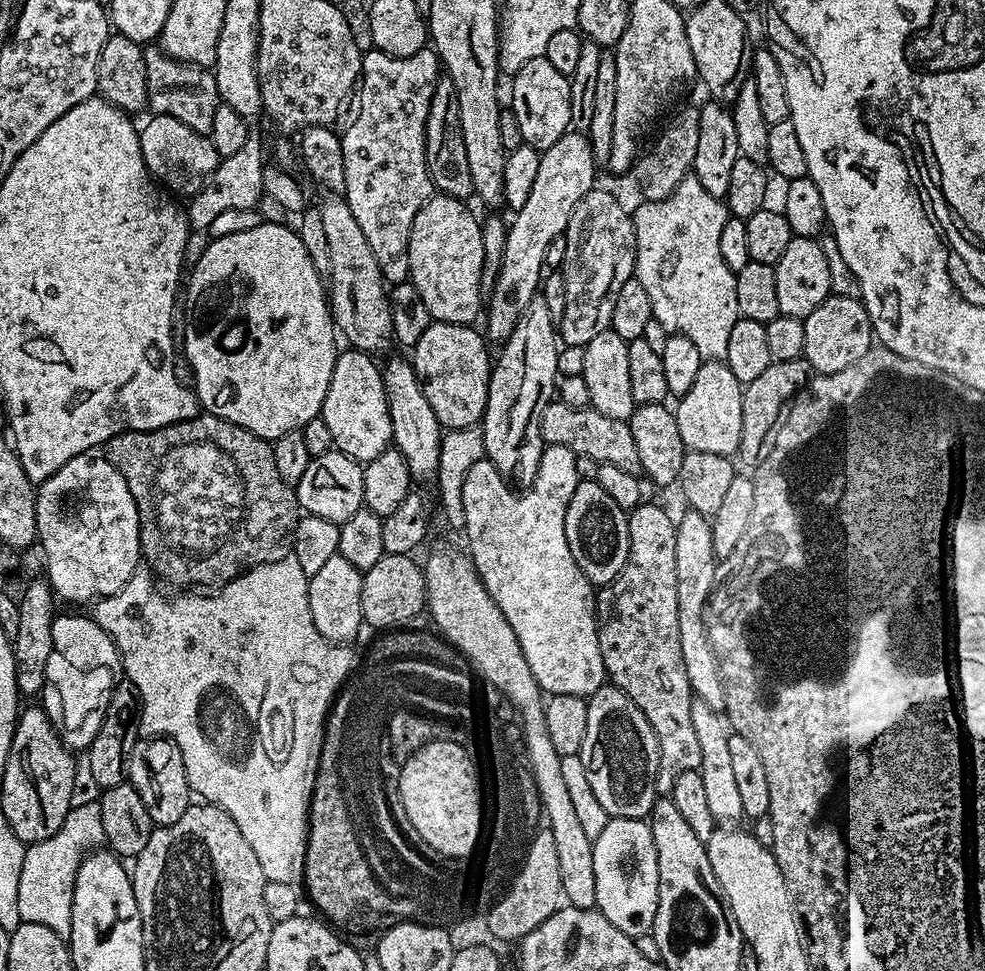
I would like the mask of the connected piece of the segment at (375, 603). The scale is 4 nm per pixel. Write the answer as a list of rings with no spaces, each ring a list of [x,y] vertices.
[[[385,554],[364,573],[362,582],[362,614],[364,623],[370,629],[391,630],[413,623],[412,620],[426,608],[428,585],[424,579],[424,570],[415,564],[412,556],[402,554]]]

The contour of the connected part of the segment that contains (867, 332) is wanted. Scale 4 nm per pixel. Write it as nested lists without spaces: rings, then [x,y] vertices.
[[[828,296],[818,310],[814,310],[803,320],[806,330],[806,346],[803,359],[808,361],[808,367],[816,374],[834,374],[838,370],[846,370],[866,350],[874,346],[872,323],[863,303],[854,296]]]

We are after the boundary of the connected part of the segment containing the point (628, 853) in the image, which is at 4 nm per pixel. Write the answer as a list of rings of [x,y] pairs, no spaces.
[[[617,816],[609,819],[606,830],[598,834],[598,838],[593,840],[594,850],[594,882],[598,889],[596,908],[622,934],[633,938],[646,936],[651,933],[654,926],[654,914],[658,914],[658,854],[654,850],[654,834],[652,825],[647,819],[631,820]]]

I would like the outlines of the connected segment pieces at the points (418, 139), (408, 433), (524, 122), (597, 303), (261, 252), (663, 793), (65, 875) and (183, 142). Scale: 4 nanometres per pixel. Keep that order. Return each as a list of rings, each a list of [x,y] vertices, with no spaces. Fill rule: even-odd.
[[[428,46],[418,54],[410,54],[409,56],[391,56],[385,52],[375,50],[365,51],[360,61],[360,78],[358,81],[360,105],[356,108],[356,117],[349,122],[348,129],[343,129],[340,137],[340,141],[342,142],[342,158],[346,162],[346,186],[342,195],[347,200],[350,211],[354,214],[354,219],[358,222],[358,227],[362,229],[362,235],[365,236],[366,243],[370,245],[370,250],[378,262],[378,270],[382,270],[384,280],[389,285],[405,283],[410,277],[410,250],[408,249],[410,230],[414,226],[414,218],[418,214],[418,210],[434,192],[432,179],[426,166],[424,135],[426,134],[426,118],[430,114],[430,98],[434,98],[434,86],[439,82],[441,75],[442,65],[440,57]]]
[[[396,356],[393,360],[383,361],[382,371],[386,402],[390,406],[392,444],[400,451],[402,458],[406,458],[406,466],[410,470],[413,481],[435,481],[442,429],[438,418],[434,418],[434,410],[430,407],[430,402],[426,402],[426,394],[422,394],[422,386],[418,382],[418,374],[412,369],[412,361]]]
[[[545,56],[526,62],[511,77],[512,104],[510,110],[518,118],[524,143],[541,150],[554,146],[570,128],[570,79],[558,74]]]
[[[600,186],[593,187],[574,206],[566,236],[566,256],[562,271],[566,282],[566,310],[558,322],[558,336],[565,345],[584,347],[598,334],[609,331],[614,314],[614,298],[636,270],[636,235],[629,209],[624,209]]]
[[[264,223],[252,230],[218,237],[209,244],[208,252],[212,255],[209,257],[223,258],[227,263],[245,268],[252,275],[252,284],[250,296],[243,302],[242,323],[246,334],[240,349],[228,353],[217,341],[200,338],[200,344],[196,344],[196,336],[192,336],[192,348],[182,353],[192,367],[195,399],[207,415],[234,422],[234,426],[242,426],[269,442],[287,432],[299,432],[306,422],[323,413],[338,355],[338,332],[333,325],[325,281],[314,262],[310,262],[306,246],[302,246],[300,237],[288,224]]]
[[[642,502],[637,508],[628,512],[628,560],[622,566],[622,570],[612,580],[612,583],[601,587],[596,592],[596,629],[598,630],[598,646],[602,650],[602,662],[607,679],[615,684],[617,688],[621,688],[629,698],[634,702],[634,706],[638,706],[638,710],[642,710],[642,714],[646,714],[646,722],[650,722],[650,726],[654,730],[654,734],[658,738],[658,750],[660,757],[658,758],[658,774],[656,775],[656,794],[660,798],[671,797],[674,790],[674,782],[686,770],[697,770],[702,762],[702,749],[698,742],[696,731],[694,731],[694,721],[690,718],[690,706],[694,699],[692,695],[692,687],[690,686],[690,678],[686,678],[686,662],[682,660],[682,638],[678,636],[678,573],[676,573],[676,520],[666,509],[660,504],[648,504]]]
[[[95,799],[77,803],[66,814],[62,826],[50,838],[25,847],[22,874],[18,874],[18,914],[25,924],[37,924],[68,937],[72,925],[74,882],[80,864],[89,852],[105,843],[102,810]]]
[[[152,116],[145,122],[144,128],[142,124],[139,133],[142,158],[146,162],[148,172],[169,193],[175,194],[177,197],[195,196],[202,190],[202,186],[208,181],[210,174],[214,174],[214,170],[220,165],[222,158],[209,137],[190,130],[190,126],[178,122],[178,118]]]

